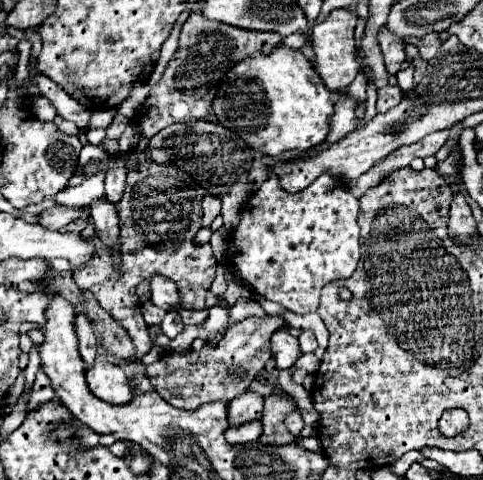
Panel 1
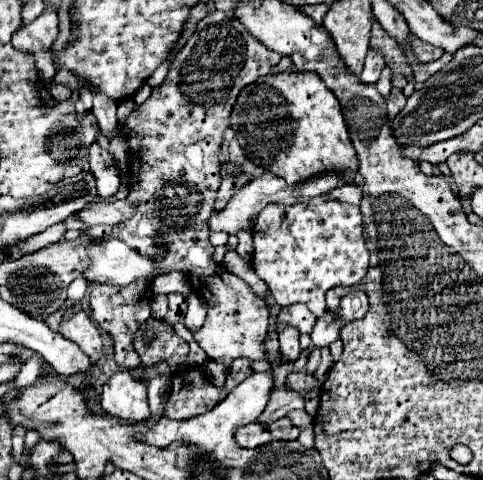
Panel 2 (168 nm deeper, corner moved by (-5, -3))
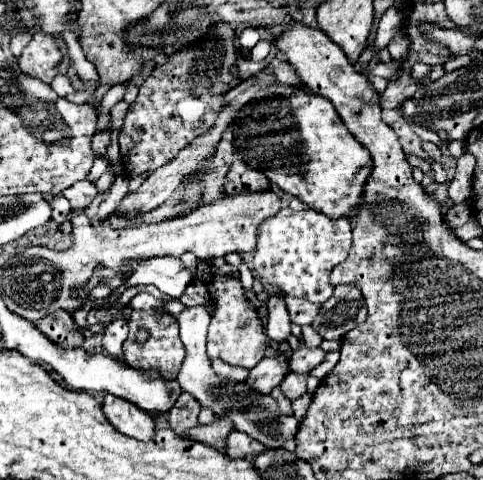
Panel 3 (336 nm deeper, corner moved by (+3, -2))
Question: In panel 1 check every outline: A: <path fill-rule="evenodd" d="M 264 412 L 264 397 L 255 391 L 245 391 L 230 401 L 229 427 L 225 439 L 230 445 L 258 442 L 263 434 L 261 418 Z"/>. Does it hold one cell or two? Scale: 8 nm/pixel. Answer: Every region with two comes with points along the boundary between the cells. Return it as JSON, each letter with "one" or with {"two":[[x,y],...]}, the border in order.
{"A":{"two":[[260,420],[256,419],[243,424],[229,426]]}}

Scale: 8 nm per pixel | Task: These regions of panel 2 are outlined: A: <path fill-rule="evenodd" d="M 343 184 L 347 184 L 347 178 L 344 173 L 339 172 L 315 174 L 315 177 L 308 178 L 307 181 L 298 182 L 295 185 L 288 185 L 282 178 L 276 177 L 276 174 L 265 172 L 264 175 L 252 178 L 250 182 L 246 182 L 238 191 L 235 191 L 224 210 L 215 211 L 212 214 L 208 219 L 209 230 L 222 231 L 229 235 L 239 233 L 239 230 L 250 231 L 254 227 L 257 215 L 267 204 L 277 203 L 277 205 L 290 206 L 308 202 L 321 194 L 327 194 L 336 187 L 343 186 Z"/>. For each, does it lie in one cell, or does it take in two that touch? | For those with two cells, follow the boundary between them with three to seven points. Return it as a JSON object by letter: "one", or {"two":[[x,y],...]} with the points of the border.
{"A":"one"}

